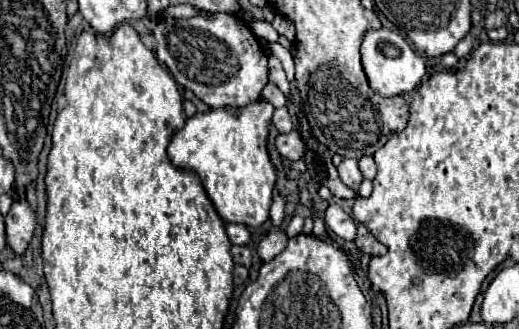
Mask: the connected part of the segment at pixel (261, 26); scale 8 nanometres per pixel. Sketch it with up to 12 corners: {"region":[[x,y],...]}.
{"region":[[253,18],[249,22],[255,36],[277,42],[279,34],[269,22]]}

